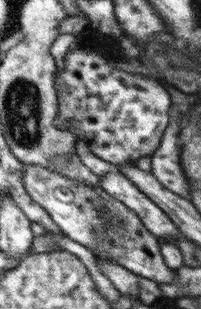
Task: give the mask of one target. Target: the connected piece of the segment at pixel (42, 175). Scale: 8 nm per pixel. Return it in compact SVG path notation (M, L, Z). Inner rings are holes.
M24 164L22 185L32 200L60 227L64 236L87 247L96 256L107 255L137 276L152 279L157 284L175 282L175 270L166 267L159 241L152 237L152 233L147 231L132 209L110 197L100 186L78 185L78 182L74 183L62 175L44 170L40 165L28 164ZM100 206L104 206L108 213L98 211ZM116 219L120 219L122 225L118 225Z

